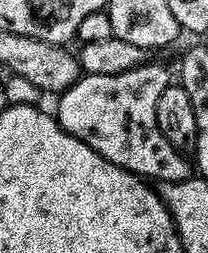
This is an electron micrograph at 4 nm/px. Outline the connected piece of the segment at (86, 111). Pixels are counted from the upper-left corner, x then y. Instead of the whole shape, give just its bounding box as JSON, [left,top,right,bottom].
[53,62,192,182]

